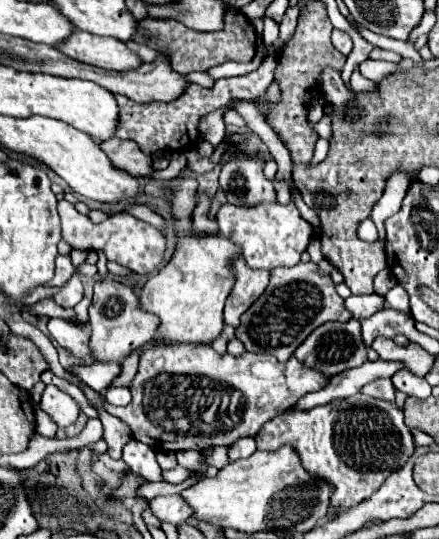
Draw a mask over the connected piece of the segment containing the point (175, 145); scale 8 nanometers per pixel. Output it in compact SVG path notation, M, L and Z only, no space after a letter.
M266 57L261 66L245 76L235 78L221 78L213 84L213 88L203 88L195 82L187 84L185 92L171 100L171 102L149 102L149 104L137 104L125 96L115 94L115 100L119 104L119 120L115 128L115 136L119 138L131 138L139 144L141 152L147 156L153 156L155 152L167 150L167 152L185 152L197 144L199 138L199 122L213 110L219 110L227 106L231 98L245 98L253 100L267 92L269 84L274 79L273 72L277 65L276 57Z

